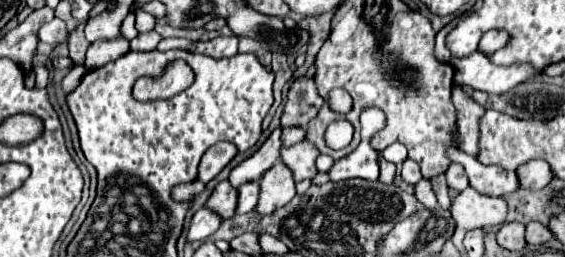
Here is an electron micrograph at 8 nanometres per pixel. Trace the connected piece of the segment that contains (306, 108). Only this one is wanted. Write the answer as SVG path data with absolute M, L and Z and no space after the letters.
M298 78L288 92L288 102L282 114L282 126L306 128L324 103L325 100L316 92L314 80Z

